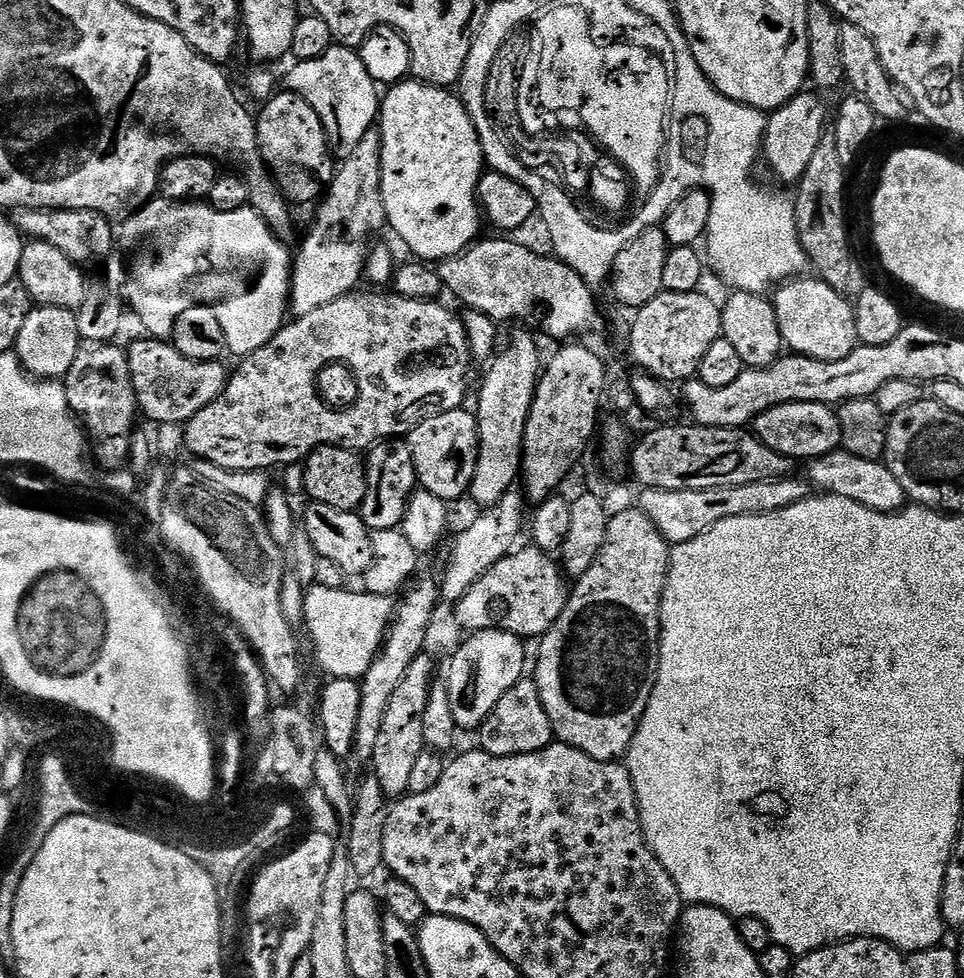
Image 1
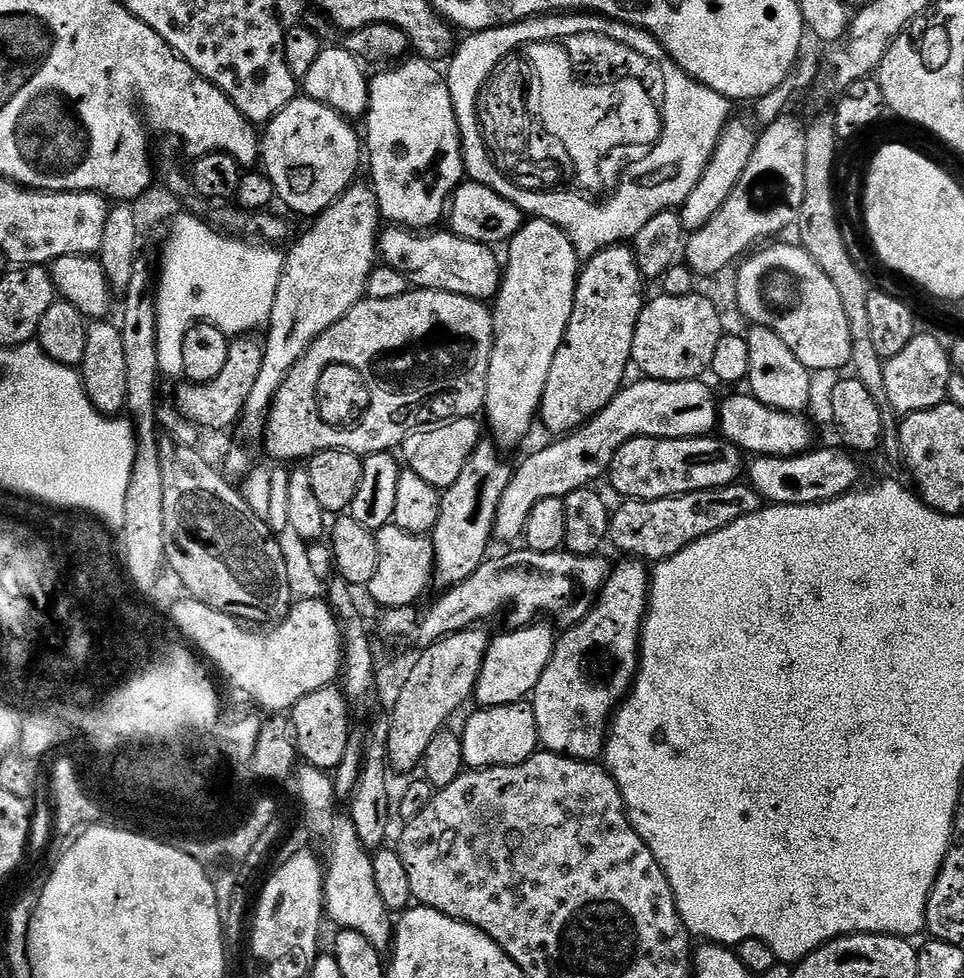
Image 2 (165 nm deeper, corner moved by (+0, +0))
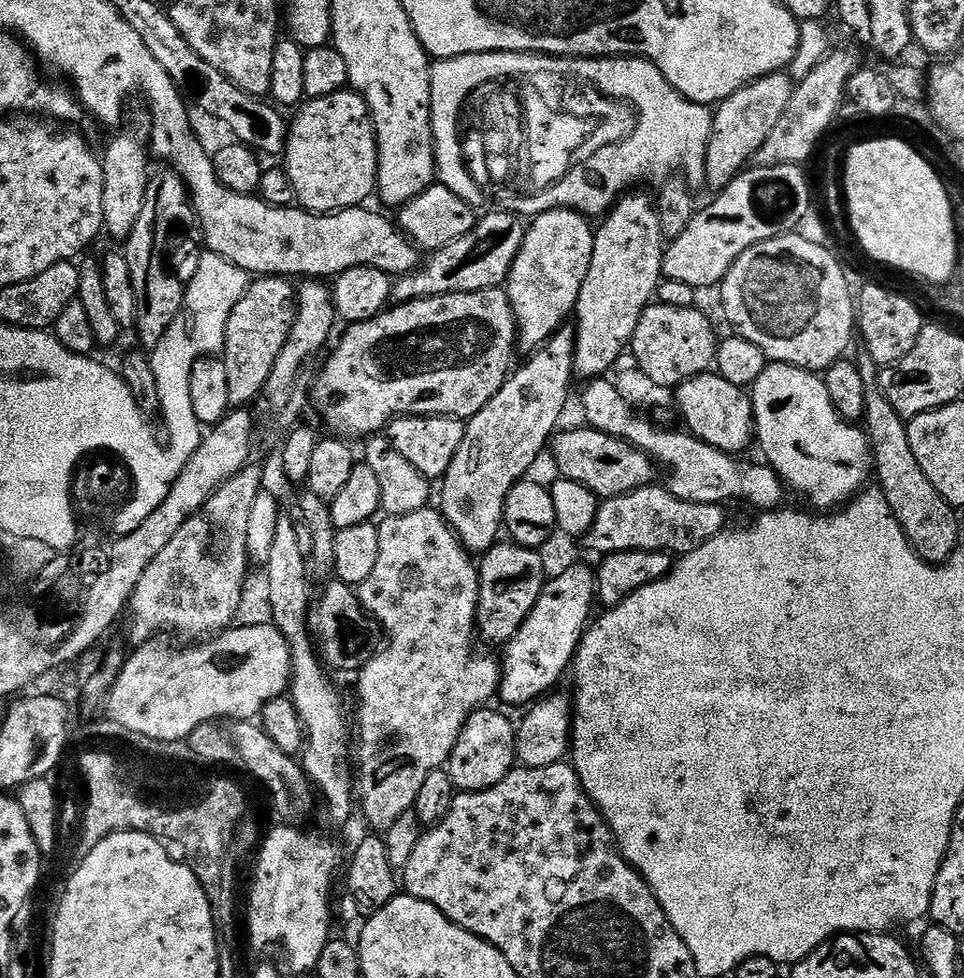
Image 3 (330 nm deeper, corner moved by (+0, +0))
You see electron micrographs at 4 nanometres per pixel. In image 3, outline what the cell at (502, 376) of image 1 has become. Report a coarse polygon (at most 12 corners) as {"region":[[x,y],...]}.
{"region":[[551,208],[527,225],[506,281],[519,351],[576,311],[596,237]]}

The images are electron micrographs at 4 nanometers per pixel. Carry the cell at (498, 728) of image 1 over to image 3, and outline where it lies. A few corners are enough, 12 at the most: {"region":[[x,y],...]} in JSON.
{"region":[[470,714],[446,765],[457,793],[517,767],[517,725]]}

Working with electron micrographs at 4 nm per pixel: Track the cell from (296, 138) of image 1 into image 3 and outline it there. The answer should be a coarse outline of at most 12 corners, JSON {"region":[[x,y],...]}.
{"region":[[354,90],[309,99],[282,157],[296,204],[367,205],[378,146]]}

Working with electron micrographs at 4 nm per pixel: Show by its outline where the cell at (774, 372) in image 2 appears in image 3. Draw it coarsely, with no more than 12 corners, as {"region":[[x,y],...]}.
{"region":[[817,373],[750,389],[763,459],[812,510],[869,483],[872,445]]}

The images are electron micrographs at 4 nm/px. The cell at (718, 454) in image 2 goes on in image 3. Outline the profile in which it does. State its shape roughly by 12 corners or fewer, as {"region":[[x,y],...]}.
{"region":[[581,426],[550,444],[557,473],[601,501],[657,483],[641,448]]}

